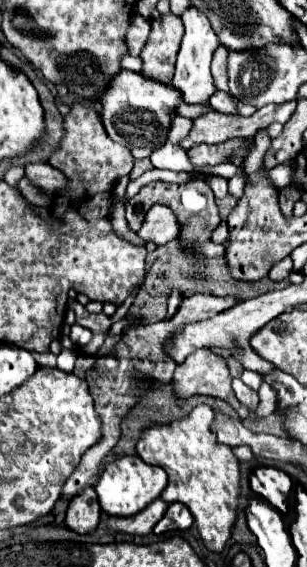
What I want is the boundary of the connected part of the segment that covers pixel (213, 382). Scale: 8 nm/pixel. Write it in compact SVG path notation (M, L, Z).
M197 349L197 353L177 365L173 383L179 397L189 397L195 393L221 397L235 407L241 419L247 417L247 409L237 403L231 389L231 375L225 359L215 355L211 349Z

